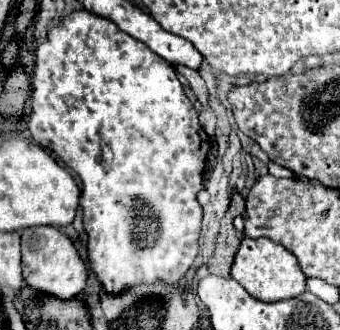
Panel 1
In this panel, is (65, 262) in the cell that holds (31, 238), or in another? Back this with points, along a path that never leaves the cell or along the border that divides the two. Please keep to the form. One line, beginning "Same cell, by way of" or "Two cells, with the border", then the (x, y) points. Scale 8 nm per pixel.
Same cell, by way of (62, 262)

